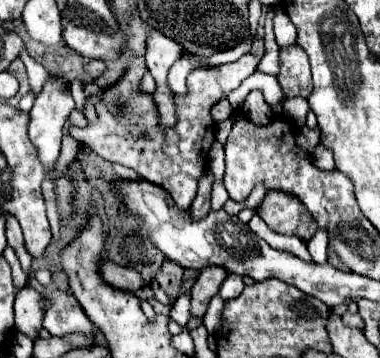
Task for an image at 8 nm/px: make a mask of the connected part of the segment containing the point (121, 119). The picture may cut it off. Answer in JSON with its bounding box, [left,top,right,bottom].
[73,54,259,208]

